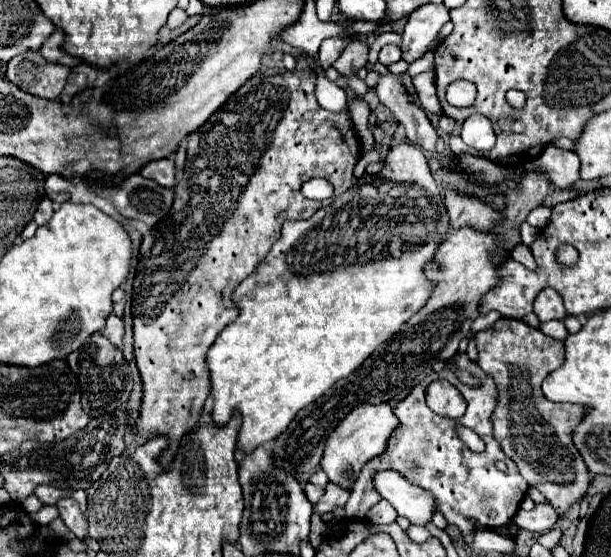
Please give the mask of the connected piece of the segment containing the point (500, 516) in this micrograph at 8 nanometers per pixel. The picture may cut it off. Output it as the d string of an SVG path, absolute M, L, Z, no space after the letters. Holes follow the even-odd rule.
M456 354L452 358L452 364L454 364L454 368L470 370L482 382L482 386L478 386L478 388L464 386L456 378L454 368L444 368L442 372L434 372L434 374L426 376L426 380L422 380L422 384L414 386L412 392L404 400L400 400L394 408L394 414L396 414L400 424L392 432L384 454L370 460L362 468L360 478L356 480L356 484L350 492L350 500L344 506L346 518L364 520L366 512L382 500L374 488L372 478L374 478L374 472L380 472L384 468L392 468L398 474L406 476L406 480L410 480L412 484L428 490L436 498L438 510L442 512L446 522L458 526L464 536L478 530L478 528L500 528L514 518L520 502L524 500L524 496L528 492L528 484L526 484L526 480L522 480L516 464L510 458L506 458L498 440L494 440L490 420L492 420L492 412L494 412L496 402L498 402L496 382L486 372L482 372L482 368L478 368L478 364L470 362L466 354ZM432 380L448 380L464 396L464 400L468 402L468 410L462 418L458 418L458 420L442 418L426 406L424 390ZM456 426L466 426L470 430L474 430L484 440L486 450L484 452L472 452L458 438ZM498 462L502 462L504 468L498 468L496 466ZM490 512L494 512L494 516L490 516Z

